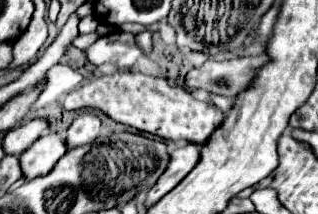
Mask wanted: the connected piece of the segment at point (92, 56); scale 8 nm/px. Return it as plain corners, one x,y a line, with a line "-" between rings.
113,31
105,37
99,37
91,47
87,47
87,59
101,67
99,63
111,63
117,69
131,69
139,55
143,55
141,47
135,43
135,35

